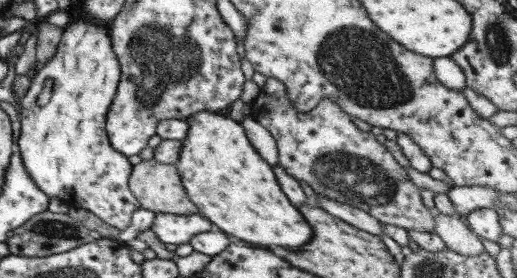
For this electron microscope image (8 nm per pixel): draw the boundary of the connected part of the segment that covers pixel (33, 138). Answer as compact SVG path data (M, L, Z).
M84 18L66 25L55 54L31 78L30 86L20 102L17 115L20 135L20 159L30 179L50 198L58 198L64 205L90 211L108 225L123 230L128 227L132 212L139 207L138 200L128 189L131 165L125 155L110 147L105 132L108 106L116 93L120 68L110 45L108 25L97 24Z

